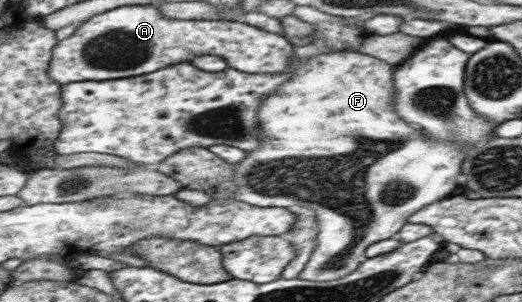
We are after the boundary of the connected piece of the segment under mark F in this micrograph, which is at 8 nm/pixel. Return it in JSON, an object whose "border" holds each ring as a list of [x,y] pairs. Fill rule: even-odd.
{"border":[[[357,51],[329,52],[325,55],[312,57],[296,76],[285,80],[277,88],[277,91],[272,93],[264,104],[261,104],[260,111],[257,112],[257,118],[259,118],[257,130],[260,132],[260,144],[258,148],[251,150],[249,153],[246,152],[244,158],[235,164],[235,175],[233,175],[232,181],[236,187],[234,199],[257,207],[288,209],[297,207],[298,209],[312,210],[315,213],[317,221],[317,228],[315,229],[316,247],[312,249],[308,263],[305,264],[303,271],[297,278],[309,281],[331,281],[355,272],[357,267],[367,259],[365,251],[369,245],[389,239],[407,223],[409,216],[415,215],[421,208],[425,208],[436,201],[447,199],[451,195],[451,191],[455,187],[455,179],[458,179],[461,174],[460,166],[472,145],[436,142],[426,138],[421,130],[398,117],[398,113],[393,109],[393,100],[395,100],[393,89],[393,67],[391,65]]]}

